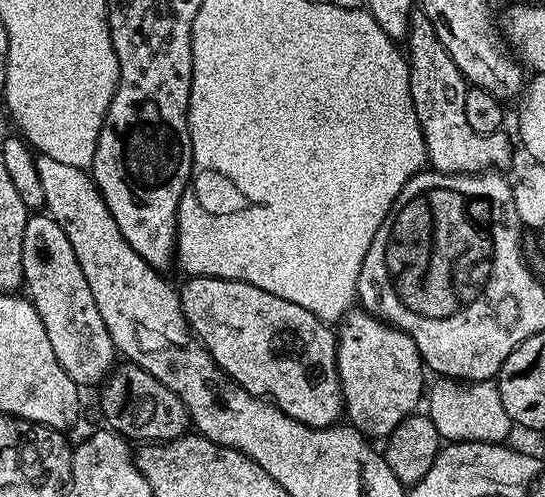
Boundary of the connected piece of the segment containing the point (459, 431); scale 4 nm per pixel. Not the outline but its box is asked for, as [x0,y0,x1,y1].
[426,381,512,444]

